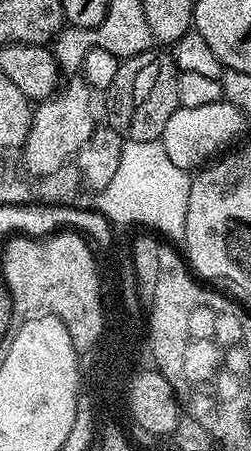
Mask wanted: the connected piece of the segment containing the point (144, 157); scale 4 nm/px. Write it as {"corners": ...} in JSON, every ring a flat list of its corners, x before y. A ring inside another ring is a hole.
{"corners":[[159,141,126,142,121,151,117,175,113,175,113,181,98,194,98,212,116,226,148,225,151,228,148,230,164,238,172,237,167,238,172,242,182,242,191,178,192,174,188,170,170,161,169,155,165,155,165,147]]}

